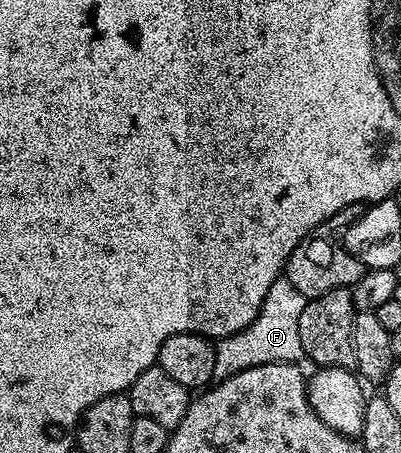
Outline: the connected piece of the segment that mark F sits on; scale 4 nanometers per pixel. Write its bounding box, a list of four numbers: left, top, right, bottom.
[213,279,305,380]

